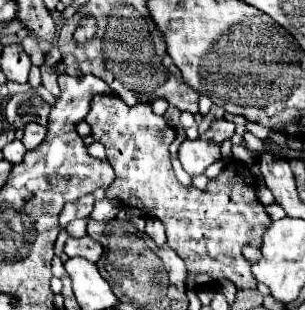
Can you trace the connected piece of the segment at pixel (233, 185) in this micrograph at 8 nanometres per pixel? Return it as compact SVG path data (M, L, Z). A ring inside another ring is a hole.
M96 95L90 103L86 123L92 127L92 137L106 147L108 161L116 171L116 179L106 191L108 199L122 199L122 205L138 207L150 217L160 217L160 211L166 211L166 215L170 215L168 211L180 213L168 219L178 219L180 227L188 229L190 235L188 247L176 247L176 253L186 263L196 263L196 269L188 269L191 290L202 285L214 285L220 279L232 281L238 289L256 287L258 281L250 271L250 263L242 257L242 247L260 245L272 219L256 197L254 175L248 165L230 161L218 179L212 179L204 191L194 187L186 189L176 181L170 165L168 147L176 133L164 117L152 113L148 103L128 107L116 95ZM192 235L200 239L196 241Z

